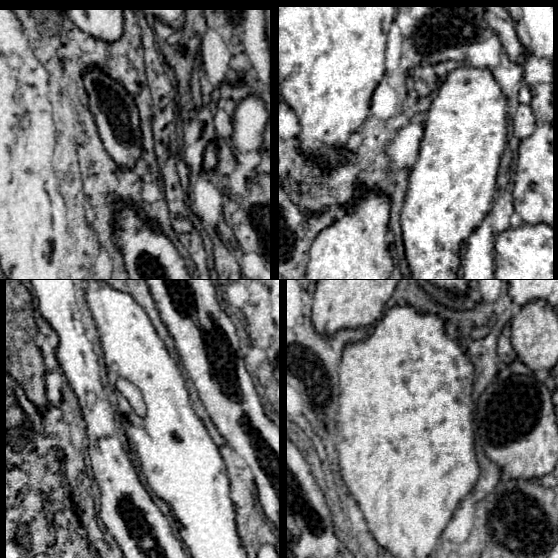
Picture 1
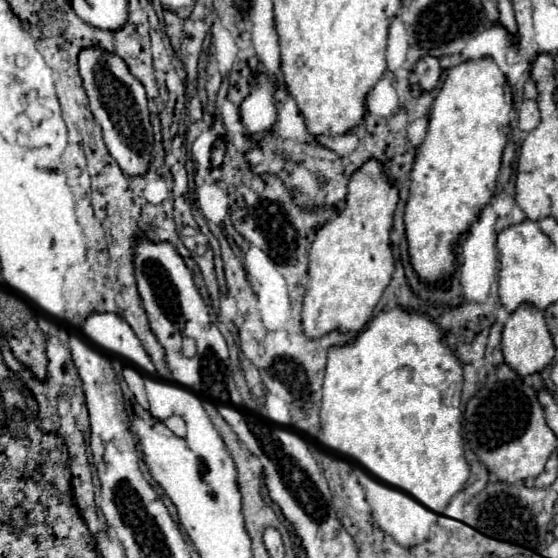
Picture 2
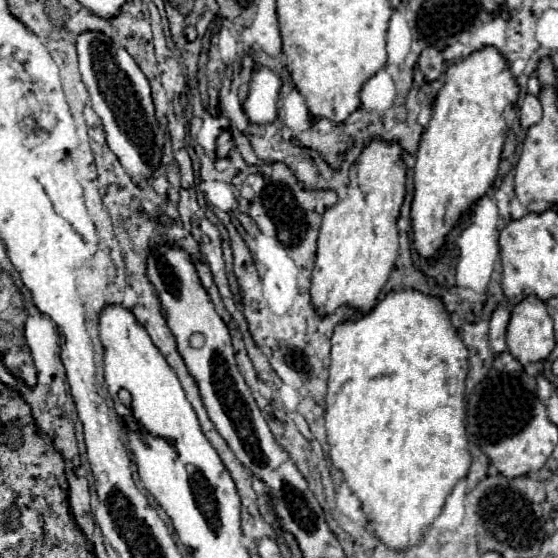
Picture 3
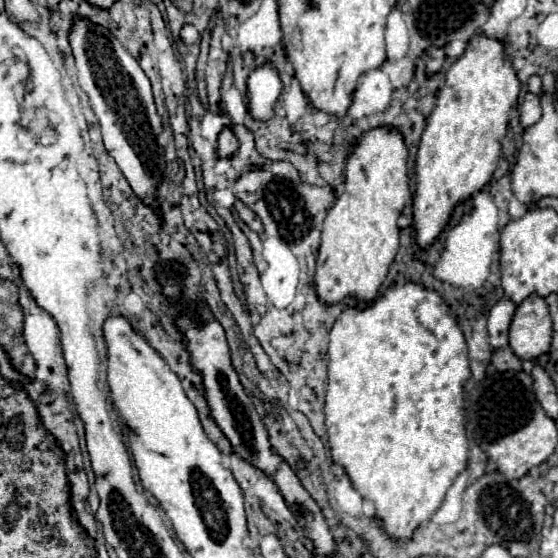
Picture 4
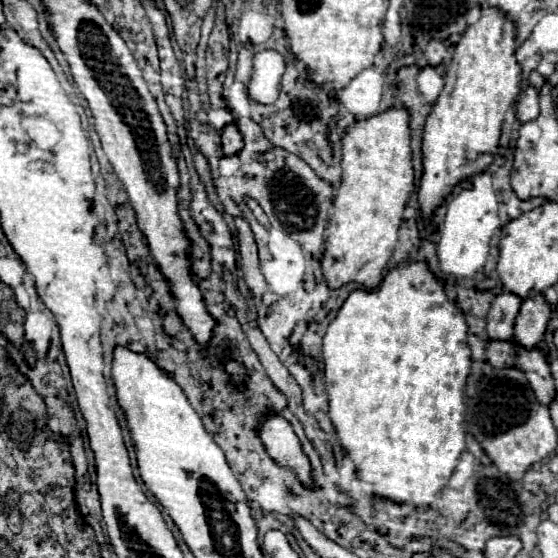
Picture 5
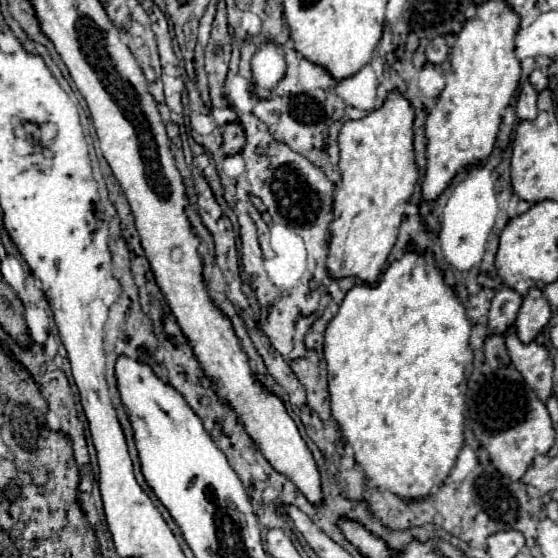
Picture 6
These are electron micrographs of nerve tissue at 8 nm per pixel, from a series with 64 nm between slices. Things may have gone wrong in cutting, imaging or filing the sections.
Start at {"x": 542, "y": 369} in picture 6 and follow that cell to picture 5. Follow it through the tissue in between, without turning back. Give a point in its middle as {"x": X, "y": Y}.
{"x": 535, "y": 365}

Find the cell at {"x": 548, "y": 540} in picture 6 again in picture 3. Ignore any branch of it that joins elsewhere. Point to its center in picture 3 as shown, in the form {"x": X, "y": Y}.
{"x": 557, "y": 556}

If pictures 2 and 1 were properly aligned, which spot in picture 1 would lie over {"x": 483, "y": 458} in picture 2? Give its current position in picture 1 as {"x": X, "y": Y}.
{"x": 493, "y": 453}

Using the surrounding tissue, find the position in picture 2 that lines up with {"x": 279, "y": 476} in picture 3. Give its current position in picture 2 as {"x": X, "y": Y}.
{"x": 287, "y": 460}

